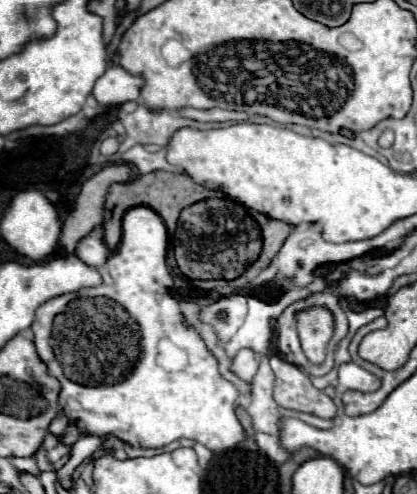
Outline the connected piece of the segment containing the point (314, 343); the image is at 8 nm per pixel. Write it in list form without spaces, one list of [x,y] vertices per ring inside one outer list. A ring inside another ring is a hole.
[[[327,306],[303,308],[297,312],[295,320],[297,320],[297,332],[299,332],[303,352],[311,360],[323,362],[325,346],[329,344],[335,330],[335,320],[331,310]]]

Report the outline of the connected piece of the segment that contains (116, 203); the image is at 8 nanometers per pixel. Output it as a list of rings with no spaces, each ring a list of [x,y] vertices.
[[[151,172],[151,174],[143,174],[139,176],[137,180],[131,180],[131,182],[123,182],[123,184],[113,184],[109,188],[109,194],[107,194],[107,210],[105,210],[105,222],[103,222],[103,232],[105,232],[105,244],[111,252],[117,250],[119,246],[119,236],[121,236],[121,218],[123,214],[135,206],[135,204],[147,204],[147,206],[153,206],[153,210],[169,224],[169,226],[175,226],[175,220],[179,218],[181,210],[199,202],[199,200],[207,200],[215,196],[215,192],[195,184],[187,174],[173,174],[173,172]]]

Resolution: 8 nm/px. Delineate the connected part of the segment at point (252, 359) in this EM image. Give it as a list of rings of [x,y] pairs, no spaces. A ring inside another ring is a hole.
[[[241,350],[233,362],[231,362],[231,372],[237,374],[241,380],[245,382],[251,382],[251,378],[255,376],[257,372],[257,366],[259,366],[259,356],[253,352],[253,350]]]

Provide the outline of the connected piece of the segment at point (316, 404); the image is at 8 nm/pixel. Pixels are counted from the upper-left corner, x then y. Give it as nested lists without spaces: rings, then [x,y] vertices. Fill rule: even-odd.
[[[271,356],[269,364],[275,372],[275,392],[273,398],[279,406],[315,414],[321,418],[333,418],[335,416],[335,404],[333,400],[317,390],[309,376],[305,376],[301,370],[295,370],[293,364],[281,362],[281,358]]]

